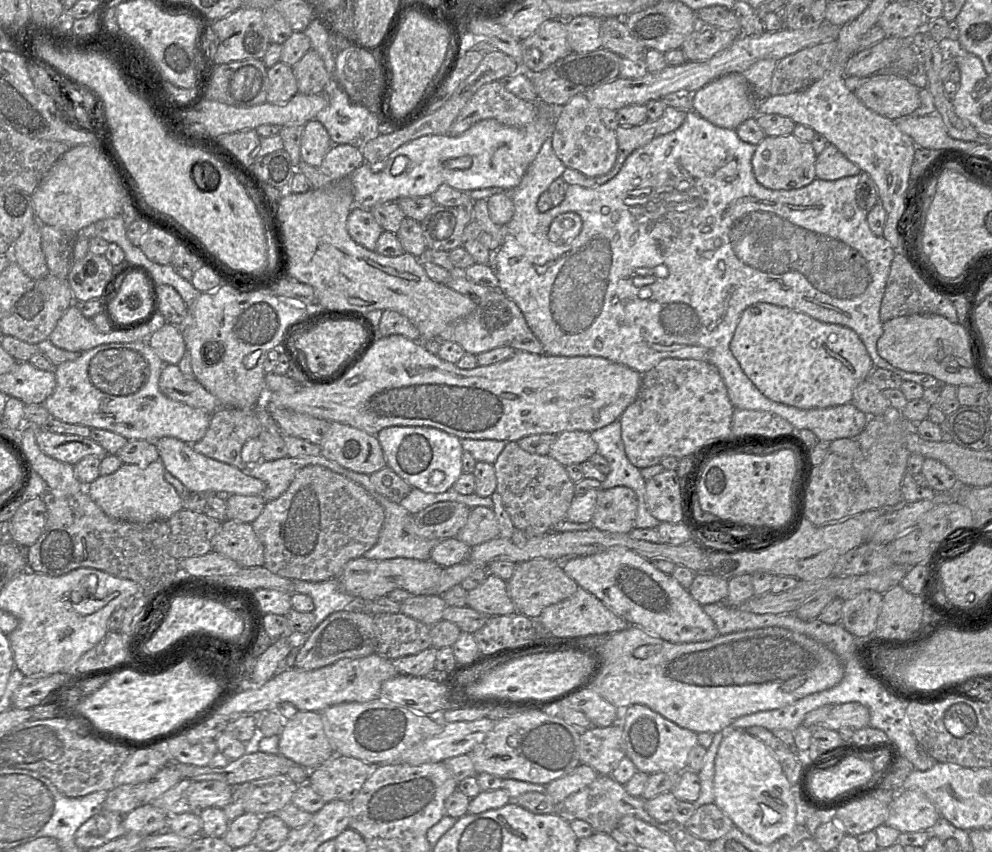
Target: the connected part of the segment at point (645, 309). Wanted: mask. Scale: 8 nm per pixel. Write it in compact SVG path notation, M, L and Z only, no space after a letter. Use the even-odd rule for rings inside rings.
M689 111L682 125L673 132L659 136L646 145L632 152L623 163L620 171L608 182L585 188L579 185L569 185L563 201L556 207L541 213L537 201L541 194L548 190L554 180L566 170L566 166L557 157L552 147L552 139L548 138L542 145L535 160L529 165L519 185L507 191L514 204L514 216L506 226L506 235L501 246L493 252L491 266L499 280L498 289L506 297L515 302L521 310L529 328L543 346L544 354L552 356L597 356L615 363L625 365L643 374L652 369L665 358L695 359L714 365L720 372L727 388L729 399L734 408L745 410L763 410L775 413L789 421L795 429L811 430L821 442L830 443L840 438L855 438L866 427L869 416L856 408L852 403L846 403L829 408L799 409L767 398L747 377L739 362L730 350L730 342L744 310L749 306L765 302L789 308L804 313L815 320L838 324L852 329L865 345L875 368L883 368L901 377L903 381L918 383L924 388L930 388L941 383L935 377L922 373L909 373L892 366L877 352L877 342L883 334L883 323L880 319L880 307L888 280L890 266L895 257L895 250L883 237L876 236L867 223L867 213L856 202L856 186L860 174L828 181L814 179L810 184L791 190L773 190L759 184L752 172L752 157L756 146L742 141L735 129L727 129L713 125L698 113ZM566 212L578 214L582 220L580 233L571 241L557 245L548 237L552 221Z

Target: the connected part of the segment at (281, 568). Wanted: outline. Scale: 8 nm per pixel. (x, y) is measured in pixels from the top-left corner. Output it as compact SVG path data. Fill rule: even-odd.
M307 465L296 472L288 489L280 497L266 502L262 513L251 523L251 525L264 548L265 568L276 575L290 580L323 582L338 577L344 566L350 560L362 557L365 552L370 550L378 541L383 523L384 510L382 506L362 486L324 466Z

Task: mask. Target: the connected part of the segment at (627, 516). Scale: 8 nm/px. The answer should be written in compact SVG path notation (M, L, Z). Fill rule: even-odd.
M628 487L599 488L591 525L598 530L629 534L635 528L637 497Z

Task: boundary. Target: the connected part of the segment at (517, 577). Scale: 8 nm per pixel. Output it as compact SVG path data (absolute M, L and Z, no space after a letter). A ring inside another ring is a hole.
M535 558L516 564L512 578L507 581L507 592L517 612L533 620L538 619L548 606L574 595L578 588L579 585L564 572L560 561L545 558Z

